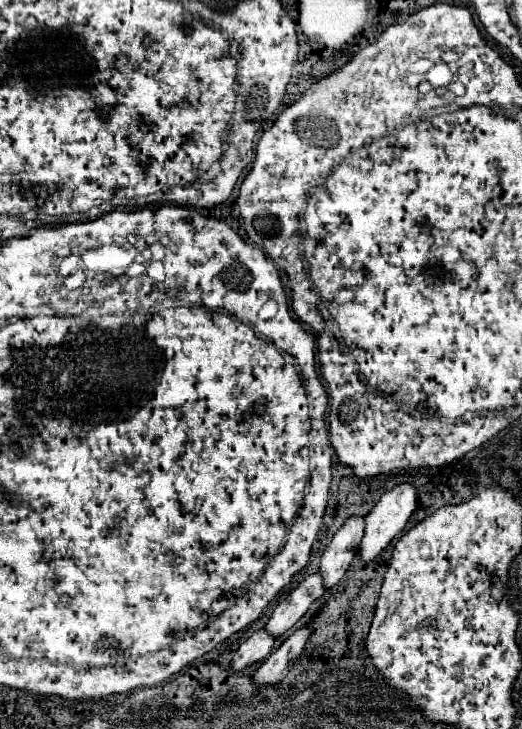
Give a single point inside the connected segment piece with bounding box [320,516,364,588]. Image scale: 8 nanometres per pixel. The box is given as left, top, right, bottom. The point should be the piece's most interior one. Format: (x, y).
(337, 557)

